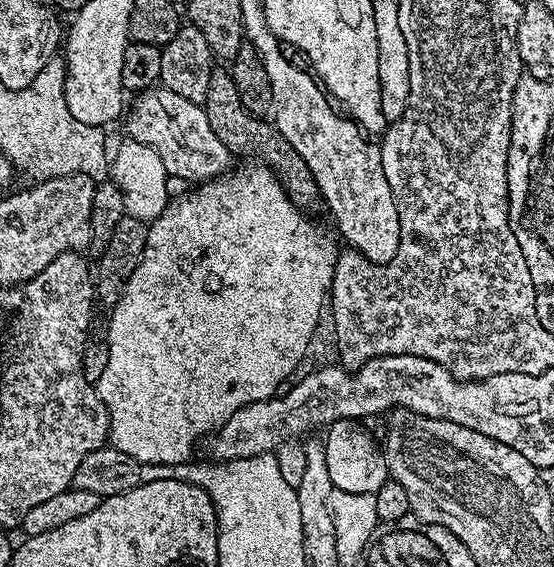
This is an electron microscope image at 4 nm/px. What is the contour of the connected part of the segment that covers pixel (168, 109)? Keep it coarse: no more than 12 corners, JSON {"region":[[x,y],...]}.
{"region":[[164,87],[132,98],[128,140],[204,183],[231,154],[204,108]]}

